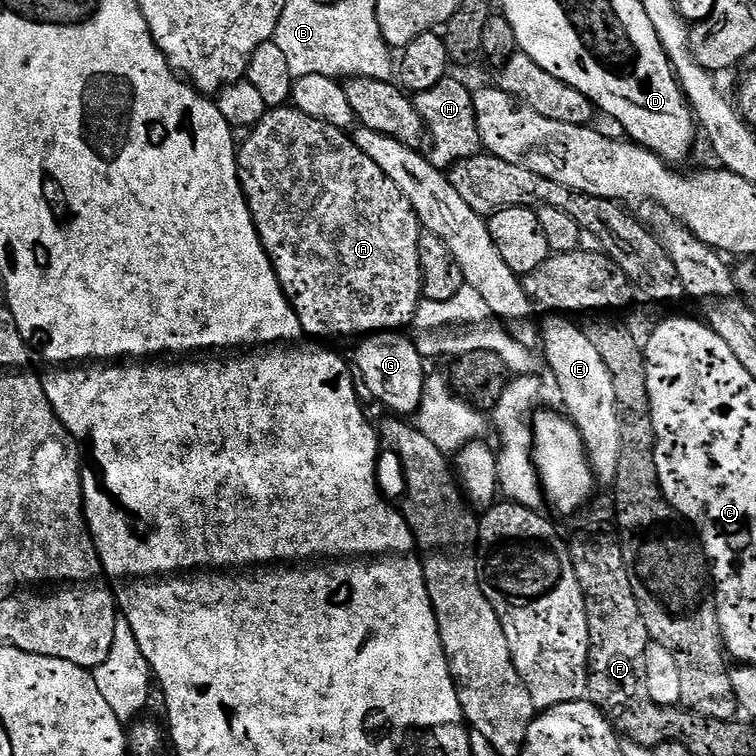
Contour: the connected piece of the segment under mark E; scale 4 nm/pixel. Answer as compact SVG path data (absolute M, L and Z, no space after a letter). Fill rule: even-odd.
M560 314L549 315L545 324L542 324L542 356L547 369L554 374L554 380L560 390L565 413L582 434L584 448L588 452L588 458L592 464L597 481L601 484L613 485L618 472L618 461L621 457L621 434L624 431L622 418L617 404L614 380L602 355L588 338L585 329L568 321L567 317Z

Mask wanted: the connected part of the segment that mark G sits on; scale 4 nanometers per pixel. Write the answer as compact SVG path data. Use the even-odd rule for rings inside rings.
M399 331L382 332L369 335L359 341L360 349L356 352L354 368L359 379L389 408L389 413L399 414L401 417L411 417L422 402L424 394L425 357L420 355L415 343L407 335ZM360 371L360 372L359 372ZM361 376L361 377L360 377Z

